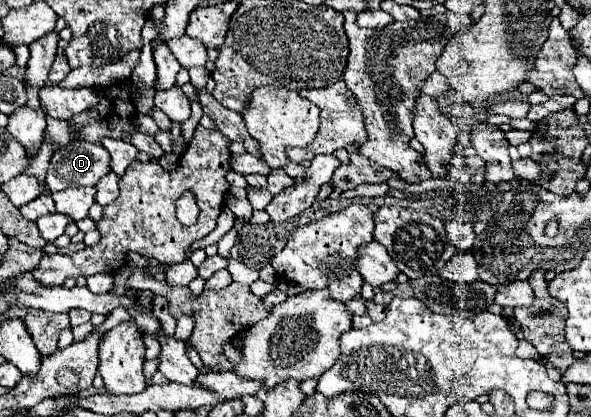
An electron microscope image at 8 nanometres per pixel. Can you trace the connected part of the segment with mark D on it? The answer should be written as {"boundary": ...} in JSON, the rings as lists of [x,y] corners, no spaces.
{"boundary":[[[74,140],[66,148],[54,152],[46,174],[50,190],[64,190],[72,186],[94,186],[110,168],[110,154],[102,144]]]}

